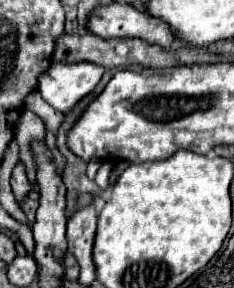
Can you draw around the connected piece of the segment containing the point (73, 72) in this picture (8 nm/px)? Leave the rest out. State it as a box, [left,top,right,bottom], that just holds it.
[38,64,104,114]

